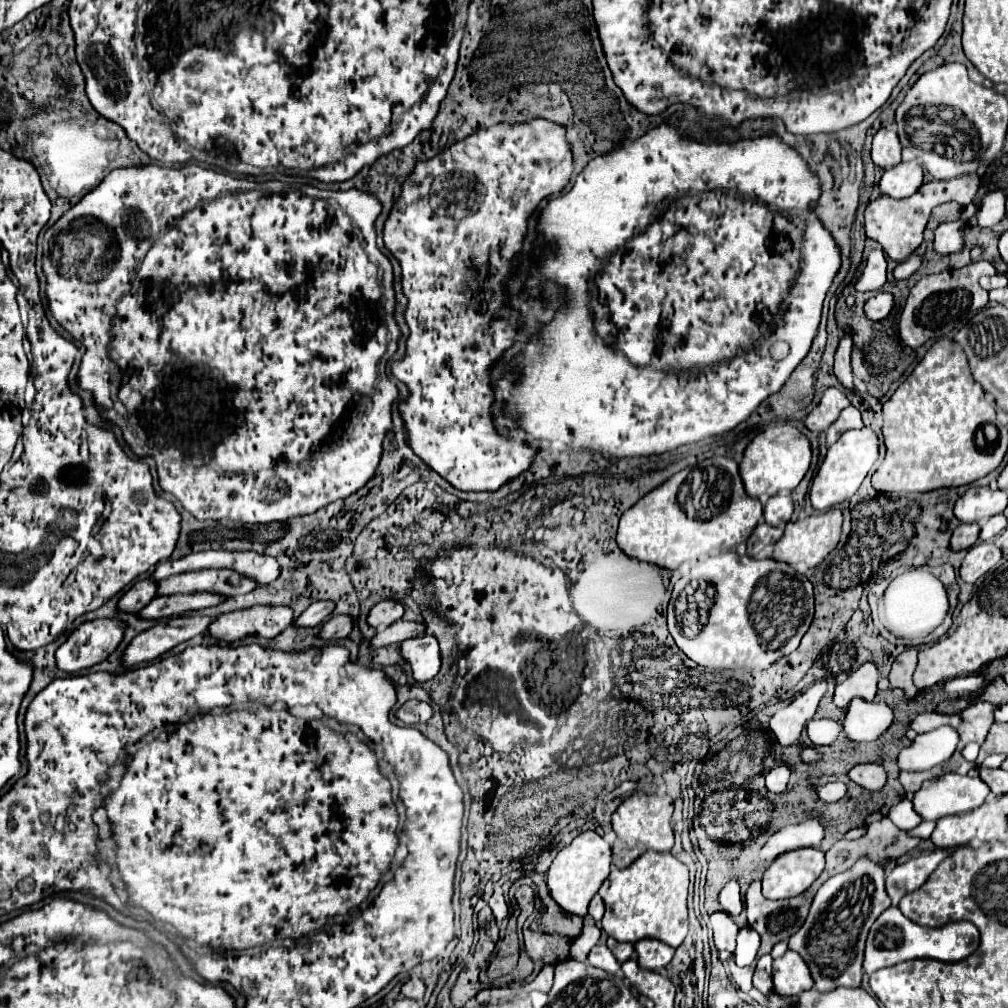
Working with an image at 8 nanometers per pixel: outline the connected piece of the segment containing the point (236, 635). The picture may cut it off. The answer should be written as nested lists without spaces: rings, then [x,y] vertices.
[[[256,605],[244,611],[232,611],[220,615],[212,625],[210,633],[226,643],[240,641],[248,635],[276,637],[292,623],[292,609],[284,605]]]

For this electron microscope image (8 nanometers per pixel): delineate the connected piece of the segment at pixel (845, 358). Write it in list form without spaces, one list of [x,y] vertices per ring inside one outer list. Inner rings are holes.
[[[844,333],[840,337],[840,343],[838,343],[838,349],[836,349],[836,355],[834,355],[834,373],[838,377],[838,381],[852,389],[852,367],[850,367],[850,351],[852,351],[852,337],[850,333]]]

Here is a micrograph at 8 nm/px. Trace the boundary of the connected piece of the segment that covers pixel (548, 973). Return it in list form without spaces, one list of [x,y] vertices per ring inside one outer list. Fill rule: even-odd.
[[[544,965],[542,971],[538,973],[538,977],[530,983],[530,989],[548,993],[548,989],[552,987],[552,977],[554,977],[554,965]]]

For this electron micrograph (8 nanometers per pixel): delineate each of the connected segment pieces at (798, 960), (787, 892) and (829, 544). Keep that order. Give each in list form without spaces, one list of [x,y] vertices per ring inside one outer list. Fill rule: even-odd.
[[[786,951],[780,959],[774,959],[774,993],[780,997],[798,995],[804,989],[812,989],[814,981],[810,977],[808,965],[804,959],[794,953]]]
[[[794,849],[780,855],[762,879],[762,893],[766,899],[790,899],[804,893],[824,871],[824,851]]]
[[[834,507],[826,513],[804,517],[800,521],[790,521],[786,525],[782,539],[774,545],[774,559],[790,563],[790,565],[802,563],[806,567],[816,567],[824,561],[826,555],[830,555],[836,549],[840,535],[842,535],[842,511],[838,507]]]

